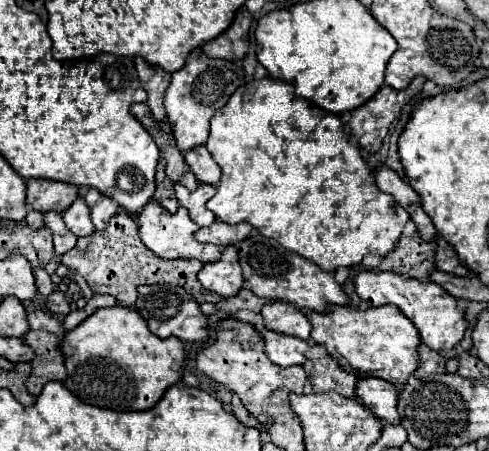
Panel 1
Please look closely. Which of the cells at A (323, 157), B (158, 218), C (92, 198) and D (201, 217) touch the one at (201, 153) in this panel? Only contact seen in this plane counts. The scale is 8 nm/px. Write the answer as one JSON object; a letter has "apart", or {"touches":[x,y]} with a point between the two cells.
{"A":{"touches":[215,162]},"B":"apart","C":"apart","D":{"touches":[208,183]}}

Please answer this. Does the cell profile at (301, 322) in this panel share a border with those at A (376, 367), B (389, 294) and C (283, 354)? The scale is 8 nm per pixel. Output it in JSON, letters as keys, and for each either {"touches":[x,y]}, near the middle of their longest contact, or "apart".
{"A":{"touches":[309,323]},"B":"apart","C":{"touches":[285,334]}}

